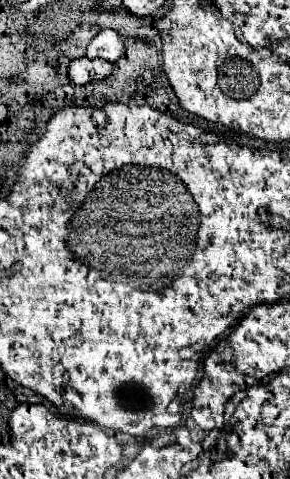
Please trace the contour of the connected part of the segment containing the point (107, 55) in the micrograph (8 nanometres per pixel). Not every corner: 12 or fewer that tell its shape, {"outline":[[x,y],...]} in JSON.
{"outline":[[103,29],[91,39],[87,59],[115,63],[123,49],[121,35]]}

